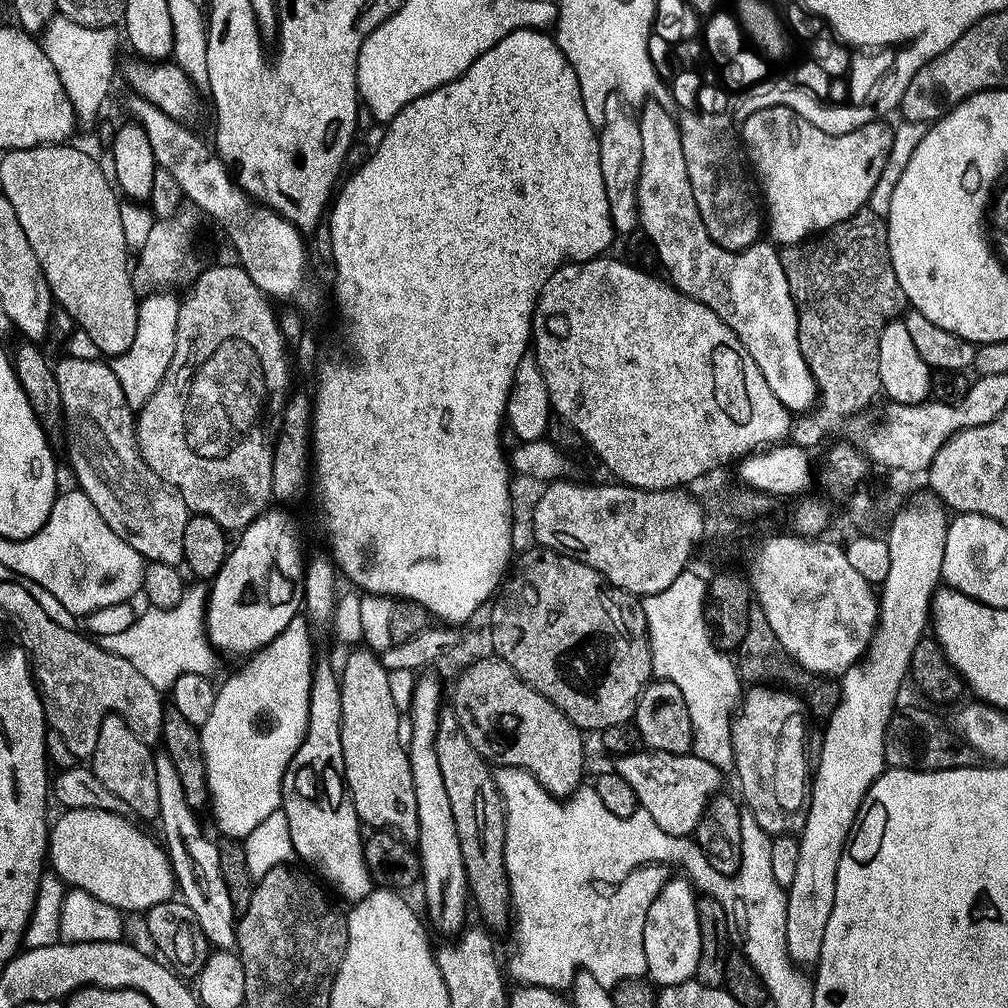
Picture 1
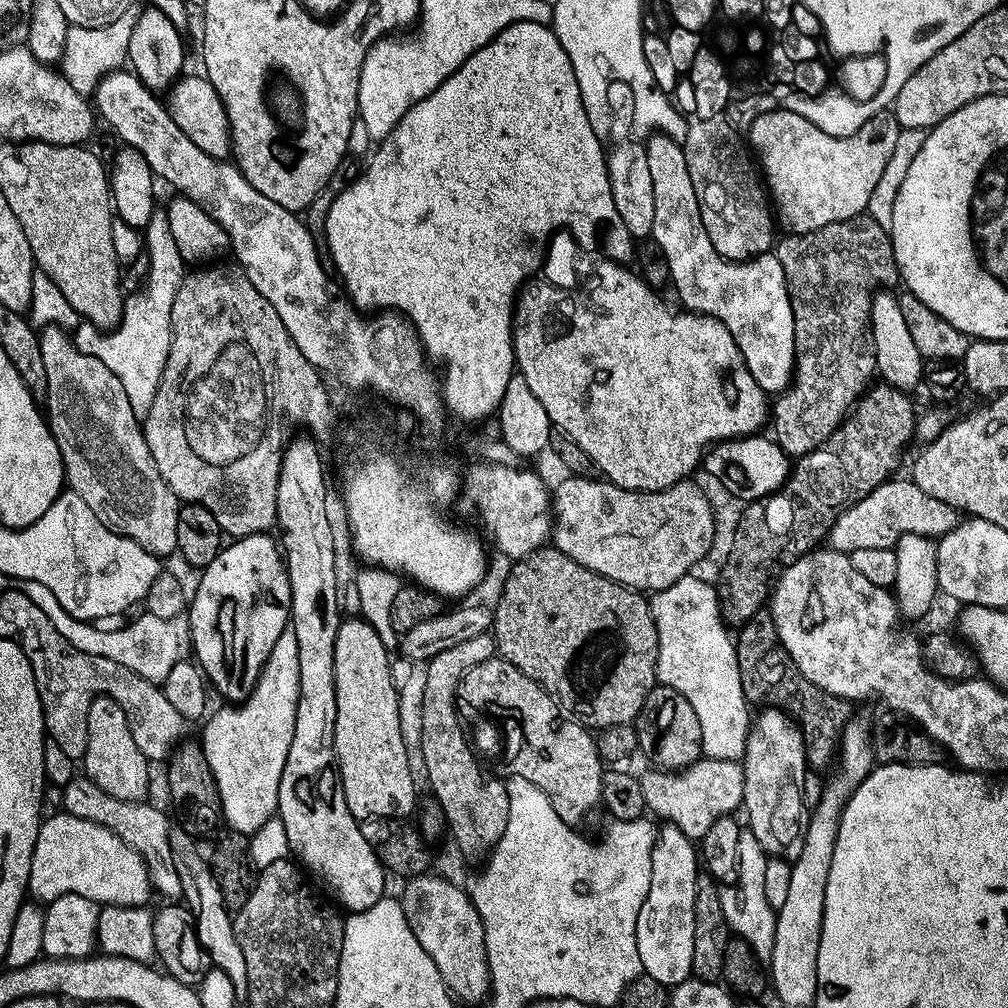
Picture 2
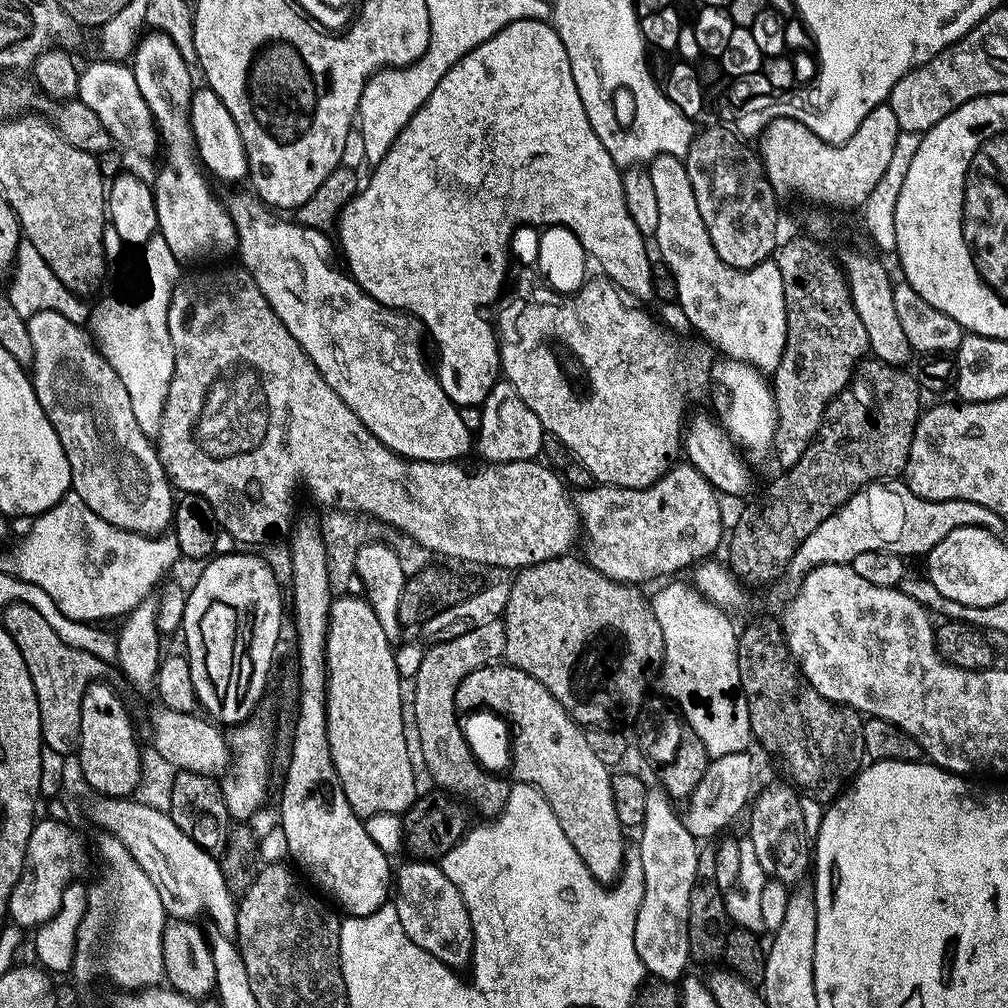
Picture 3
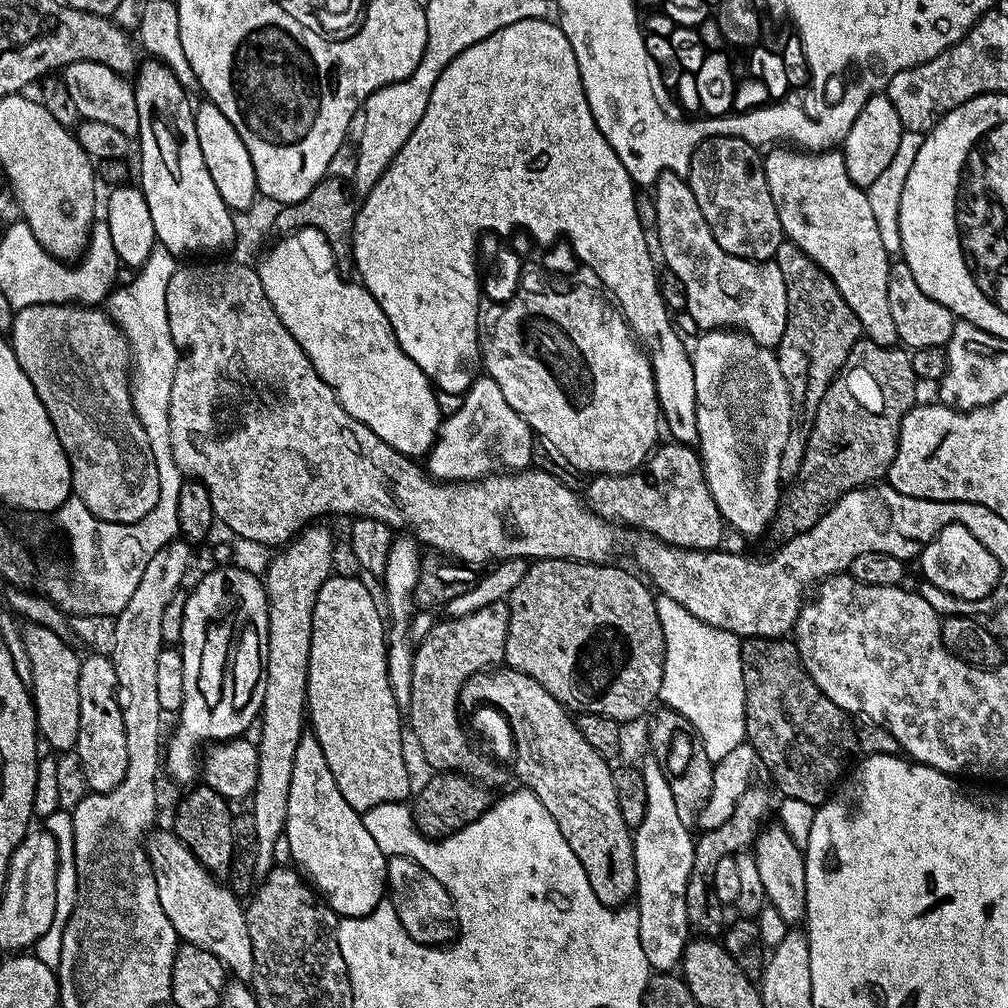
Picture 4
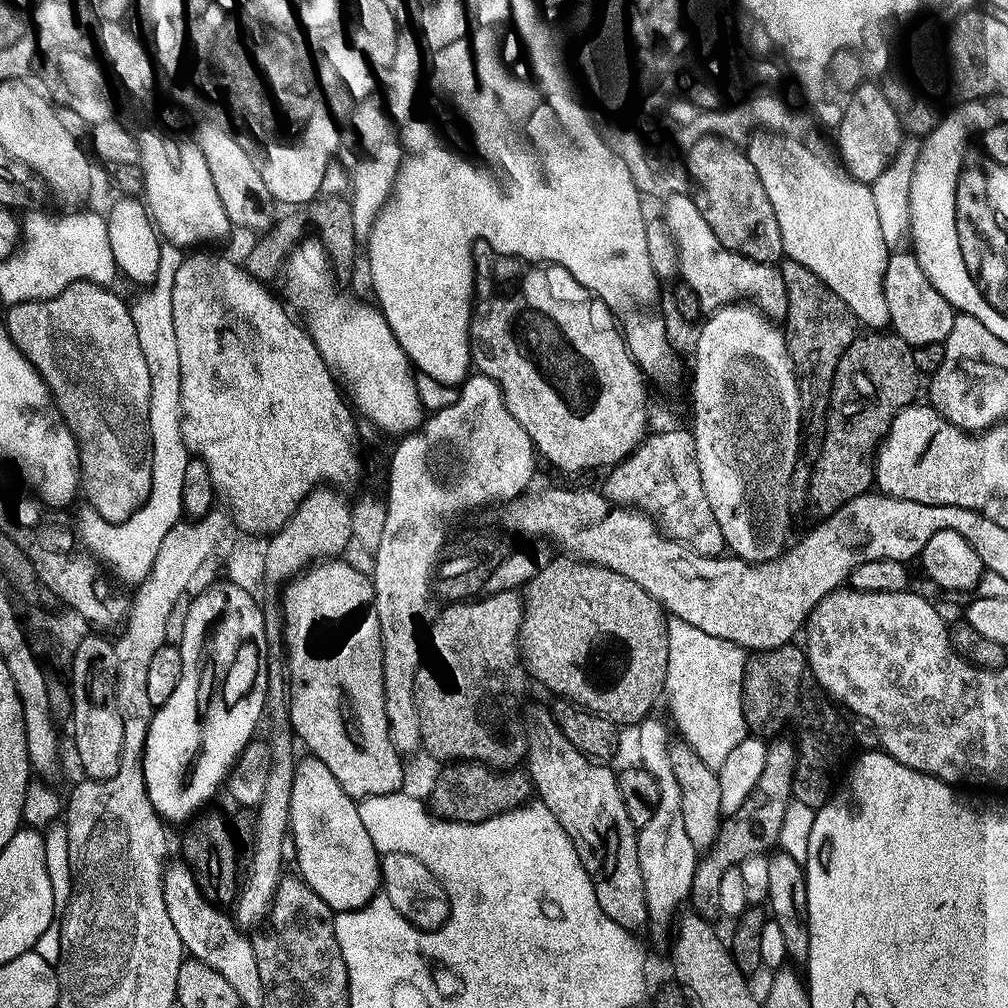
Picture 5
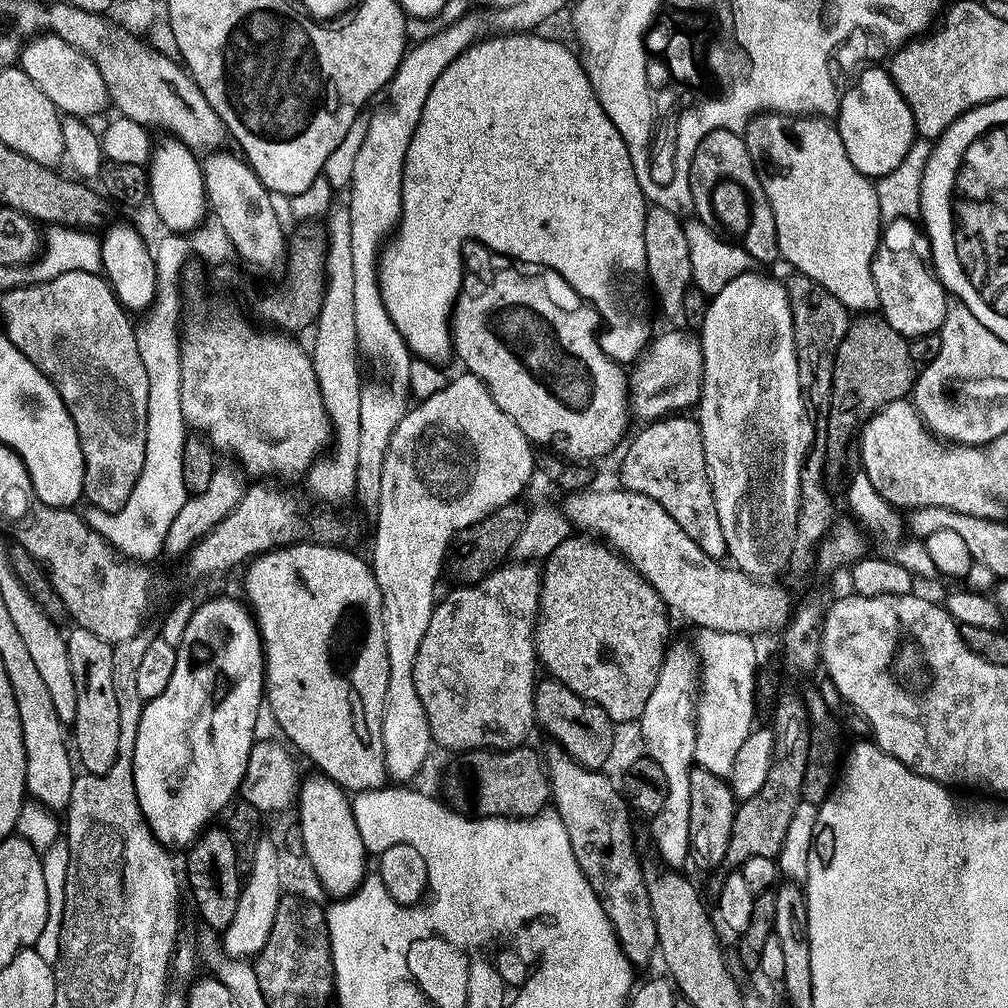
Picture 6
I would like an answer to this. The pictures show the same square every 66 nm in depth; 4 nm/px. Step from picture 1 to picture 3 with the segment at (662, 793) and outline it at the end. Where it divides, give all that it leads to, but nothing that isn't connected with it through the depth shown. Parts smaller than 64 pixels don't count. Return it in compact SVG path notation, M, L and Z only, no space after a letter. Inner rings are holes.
M735 752L726 757L713 759L704 772L704 777L698 782L695 790L688 795L682 819L686 830L697 838L703 836L719 837L727 824L736 820L740 811L743 813L749 807L752 792L752 760L748 752ZM752 792L752 793L751 793ZM748 795L749 800L748 800ZM745 807L745 808L744 808ZM744 808L744 809L743 809ZM722 831L722 832L720 832ZM720 832L720 833L719 833Z

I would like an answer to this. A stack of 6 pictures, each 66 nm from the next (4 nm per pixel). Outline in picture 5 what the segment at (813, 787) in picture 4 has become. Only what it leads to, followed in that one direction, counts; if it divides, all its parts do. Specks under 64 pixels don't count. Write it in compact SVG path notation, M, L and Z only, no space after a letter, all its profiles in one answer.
M791 643L752 652L744 661L742 710L747 731L761 738L772 738L783 733L780 731L787 724L796 731L794 739L798 759L794 770L792 798L804 802L812 809L821 808L834 791L832 775L844 756L848 740L850 744L850 728L846 720L844 724L840 717L841 709L816 681L816 675L808 665L805 649Z

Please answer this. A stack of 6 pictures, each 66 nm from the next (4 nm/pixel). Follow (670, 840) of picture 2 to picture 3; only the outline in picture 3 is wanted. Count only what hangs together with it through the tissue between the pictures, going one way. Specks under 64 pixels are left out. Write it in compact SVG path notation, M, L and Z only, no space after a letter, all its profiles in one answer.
M649 787L646 818L638 832L644 893L642 906L638 906L638 922L634 922L634 950L638 950L638 958L649 977L676 982L689 971L690 890L694 890L700 852L696 848L697 837L686 830L681 813L675 812L672 805L673 801L663 787Z

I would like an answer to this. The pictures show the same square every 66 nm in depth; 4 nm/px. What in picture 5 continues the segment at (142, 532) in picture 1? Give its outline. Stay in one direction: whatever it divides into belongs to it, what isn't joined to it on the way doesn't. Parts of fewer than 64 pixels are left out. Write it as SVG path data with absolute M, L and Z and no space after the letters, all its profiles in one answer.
M76 280L71 284L66 284L54 297L45 300L22 301L11 305L7 309L8 321L6 327L8 336L12 339L12 344L24 355L34 366L37 374L44 379L44 385L48 387L48 392L52 395L52 402L60 416L64 419L64 424L70 430L70 434L76 443L76 453L80 459L80 486L79 491L85 496L87 507L101 520L109 520L112 524L117 524L123 520L128 520L130 514L137 512L144 505L144 499L150 494L152 489L152 440L148 437L148 395L150 394L150 370L146 367L146 358L142 354L142 346L138 342L138 334L134 330L134 320L129 305L124 304L120 296L115 296L111 287L100 287L89 281Z

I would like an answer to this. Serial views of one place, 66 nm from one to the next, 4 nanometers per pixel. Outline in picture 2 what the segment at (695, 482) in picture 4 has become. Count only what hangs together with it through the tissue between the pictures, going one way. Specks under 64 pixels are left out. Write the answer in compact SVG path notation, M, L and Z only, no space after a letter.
M569 475L566 479L550 496L551 543L562 554L574 558L574 562L594 570L617 586L637 588L647 594L661 592L666 586L678 582L678 578L689 575L695 569L692 567L712 548L716 516L707 494L698 485L691 484L691 479L685 478L661 492L631 492L603 478L588 480Z

